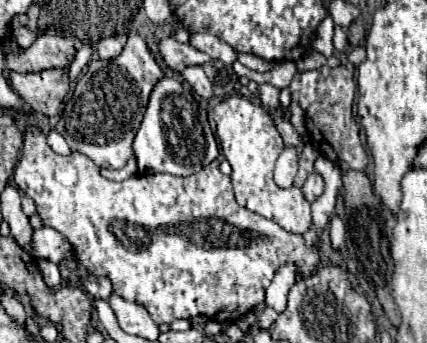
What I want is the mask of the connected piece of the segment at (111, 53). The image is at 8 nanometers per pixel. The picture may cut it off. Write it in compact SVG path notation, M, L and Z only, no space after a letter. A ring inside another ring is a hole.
M104 37L100 43L98 43L98 53L100 53L100 59L114 59L118 57L122 51L122 43L116 39L116 37Z

